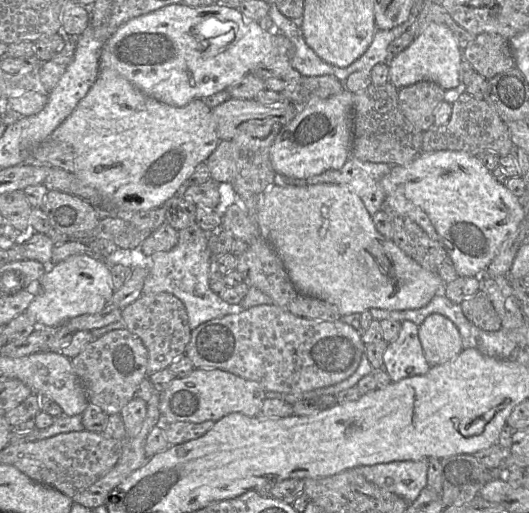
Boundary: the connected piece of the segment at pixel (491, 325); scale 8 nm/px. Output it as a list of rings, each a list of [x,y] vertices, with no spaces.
[[[480,290],[460,306],[465,317],[476,327],[484,331],[501,329],[501,319],[484,291]]]

